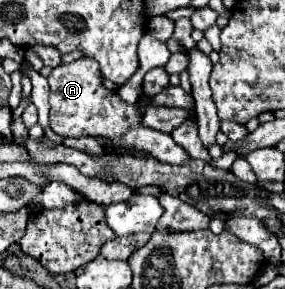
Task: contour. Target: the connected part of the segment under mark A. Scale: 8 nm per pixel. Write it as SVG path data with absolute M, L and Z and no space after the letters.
M80 58L70 64L56 66L48 76L50 82L50 128L64 138L104 136L124 148L140 148L168 164L188 162L188 152L178 146L170 134L156 132L140 124L140 112L134 104L126 104L112 90L102 86L100 66L92 58Z

